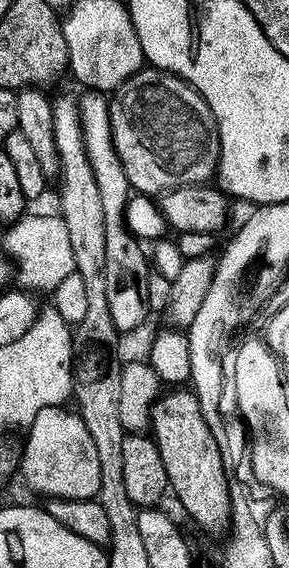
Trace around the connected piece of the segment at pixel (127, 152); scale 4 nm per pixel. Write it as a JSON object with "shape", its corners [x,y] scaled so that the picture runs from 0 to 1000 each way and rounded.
{"shape":[[[502,116],[384,164],[391,257],[453,329],[484,342],[720,324],[754,303],[754,222],[727,187],[640,141]]]}

